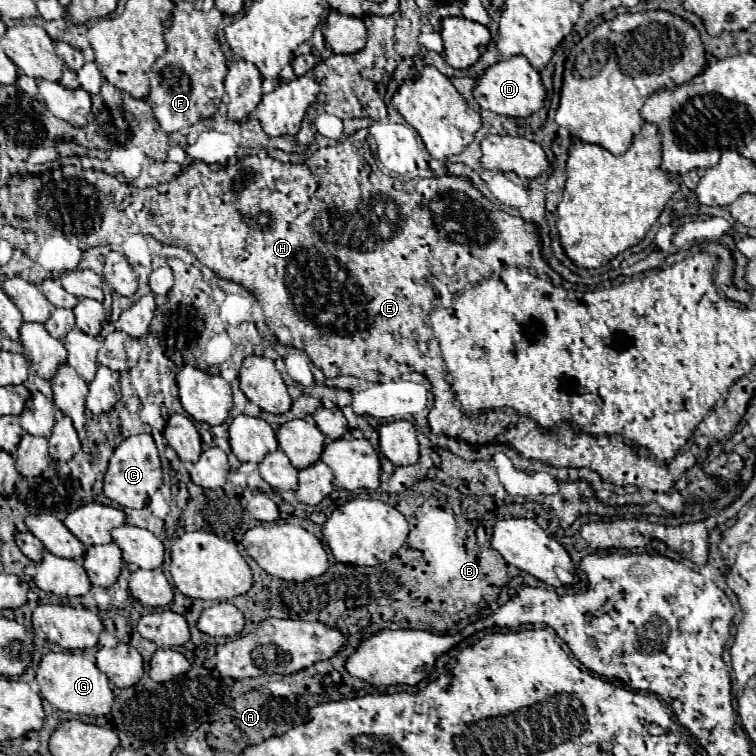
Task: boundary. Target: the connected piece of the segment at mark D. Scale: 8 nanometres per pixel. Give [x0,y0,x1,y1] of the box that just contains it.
[472,56,546,116]

